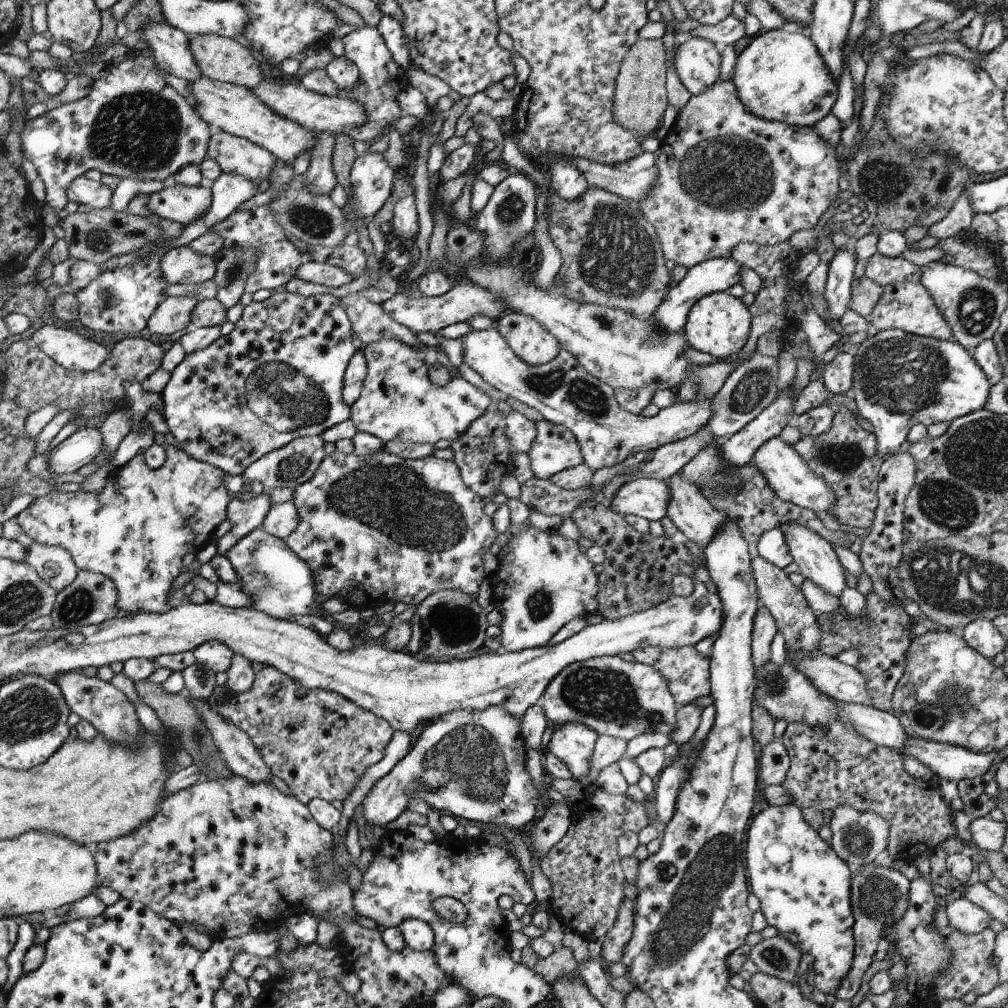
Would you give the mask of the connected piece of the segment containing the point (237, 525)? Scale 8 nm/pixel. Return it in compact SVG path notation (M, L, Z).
M271 490L264 491L257 497L244 501L233 501L228 508L228 520L232 528L222 538L215 541L217 554L226 555L244 536L262 527L267 515L271 511Z

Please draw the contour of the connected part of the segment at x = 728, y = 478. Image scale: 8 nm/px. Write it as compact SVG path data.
M724 439L712 440L678 474L684 480L690 480L694 486L701 488L702 496L708 501L708 504L712 504L715 509L723 513L728 519L734 520L738 526L738 532L742 534L747 542L756 544L766 530L772 530L772 528L792 522L792 524L800 524L804 528L810 528L812 532L822 536L834 549L836 546L844 546L844 548L850 550L852 542L850 542L846 532L828 530L814 511L799 508L793 503L780 500L774 490L768 485L768 482L766 482L762 472L752 462L744 464L744 466L736 466L730 460L724 460L720 456L720 446L724 442Z

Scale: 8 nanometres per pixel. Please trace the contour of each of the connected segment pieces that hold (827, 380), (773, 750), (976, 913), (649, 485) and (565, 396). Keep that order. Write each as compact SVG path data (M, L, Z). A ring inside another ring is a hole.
M846 352L839 354L830 362L823 366L824 385L832 395L851 394L853 382L853 357Z
M773 741L757 751L759 790L763 791L772 785L782 785L790 769L782 743Z
M965 897L948 904L946 914L950 926L966 935L982 932L993 920L986 910Z
M638 478L625 483L609 501L608 508L618 515L634 515L646 521L658 521L667 516L670 486L665 481Z
M494 326L490 330L472 330L468 334L464 334L462 340L463 362L477 372L484 381L500 390L502 394L512 397L515 401L520 401L524 407L535 408L548 422L568 428L580 446L584 463L593 472L622 464L632 454L655 451L667 443L684 440L684 438L700 432L700 428L704 428L713 418L712 400L677 402L669 408L662 408L654 417L627 412L616 401L616 391L608 384L602 383L600 379L588 374L568 350L561 348L558 356L547 364L528 365L514 354L502 334Z

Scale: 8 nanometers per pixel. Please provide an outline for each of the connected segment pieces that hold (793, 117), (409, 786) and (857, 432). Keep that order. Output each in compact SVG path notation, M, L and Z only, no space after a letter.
M782 29L772 30L755 35L752 44L746 46L736 60L731 80L736 86L740 102L753 116L790 124L790 126L808 127L815 125L825 118L834 107L838 98L838 82L830 74L824 64L822 54L812 42L807 32L790 33Z
M500 706L486 710L458 710L431 722L410 752L392 768L381 780L378 780L362 802L362 814L370 828L380 826L388 830L397 825L399 817L407 812L412 797L424 800L440 814L458 816L470 822L482 822L486 825L505 826L519 829L526 826L537 815L538 792L532 784L530 774L526 772L525 741L521 734L521 721L512 714L504 712Z
M846 406L833 407L836 414L830 429L819 436L801 437L793 448L818 476L824 478L832 492L836 492L836 504L830 514L842 524L870 531L879 504L877 491L880 466L887 456L878 454L876 436L863 430Z

